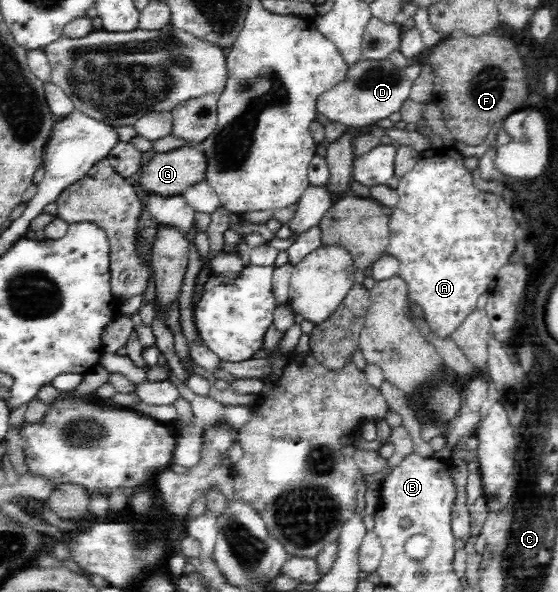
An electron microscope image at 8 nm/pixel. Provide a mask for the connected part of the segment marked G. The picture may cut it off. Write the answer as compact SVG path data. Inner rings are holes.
M197 144L183 145L155 154L140 168L140 187L150 195L175 196L206 177L208 161Z

